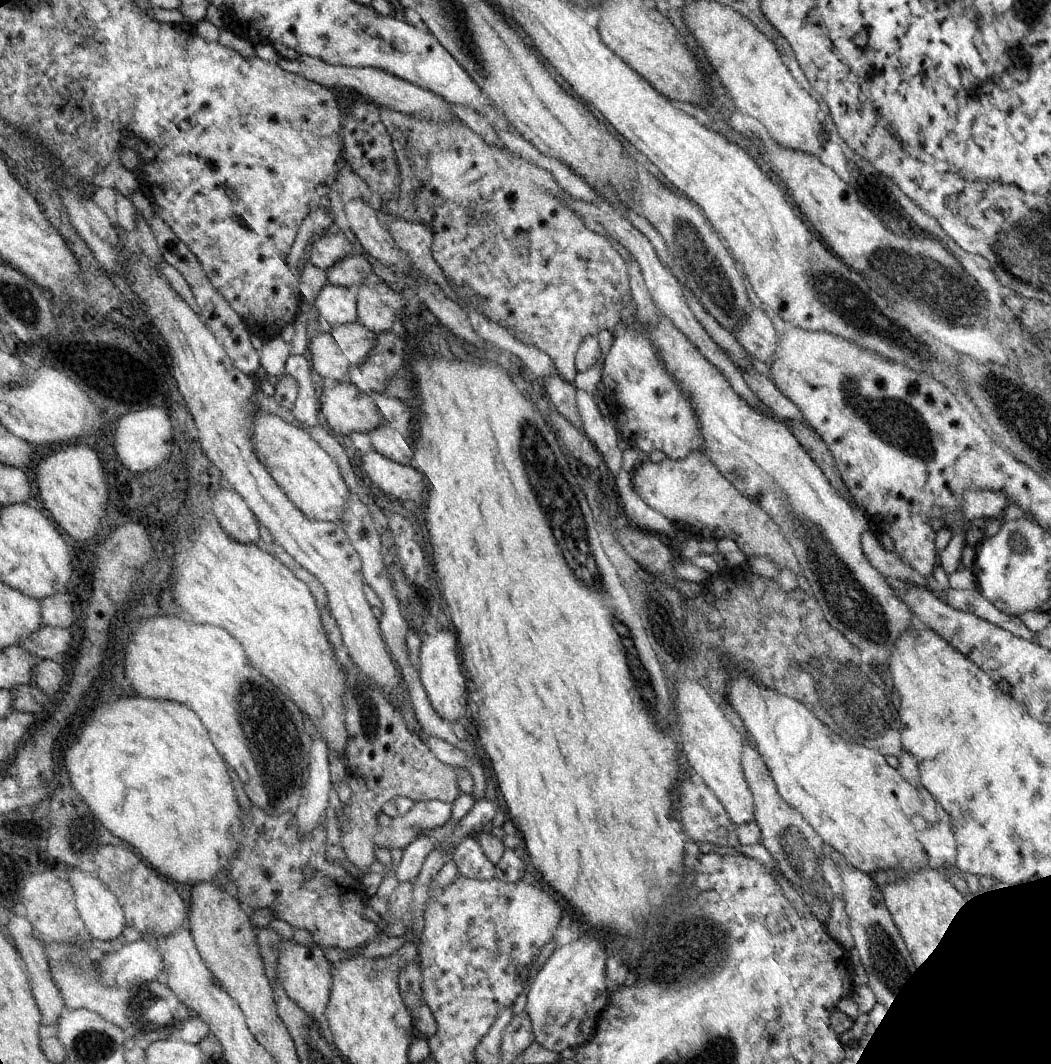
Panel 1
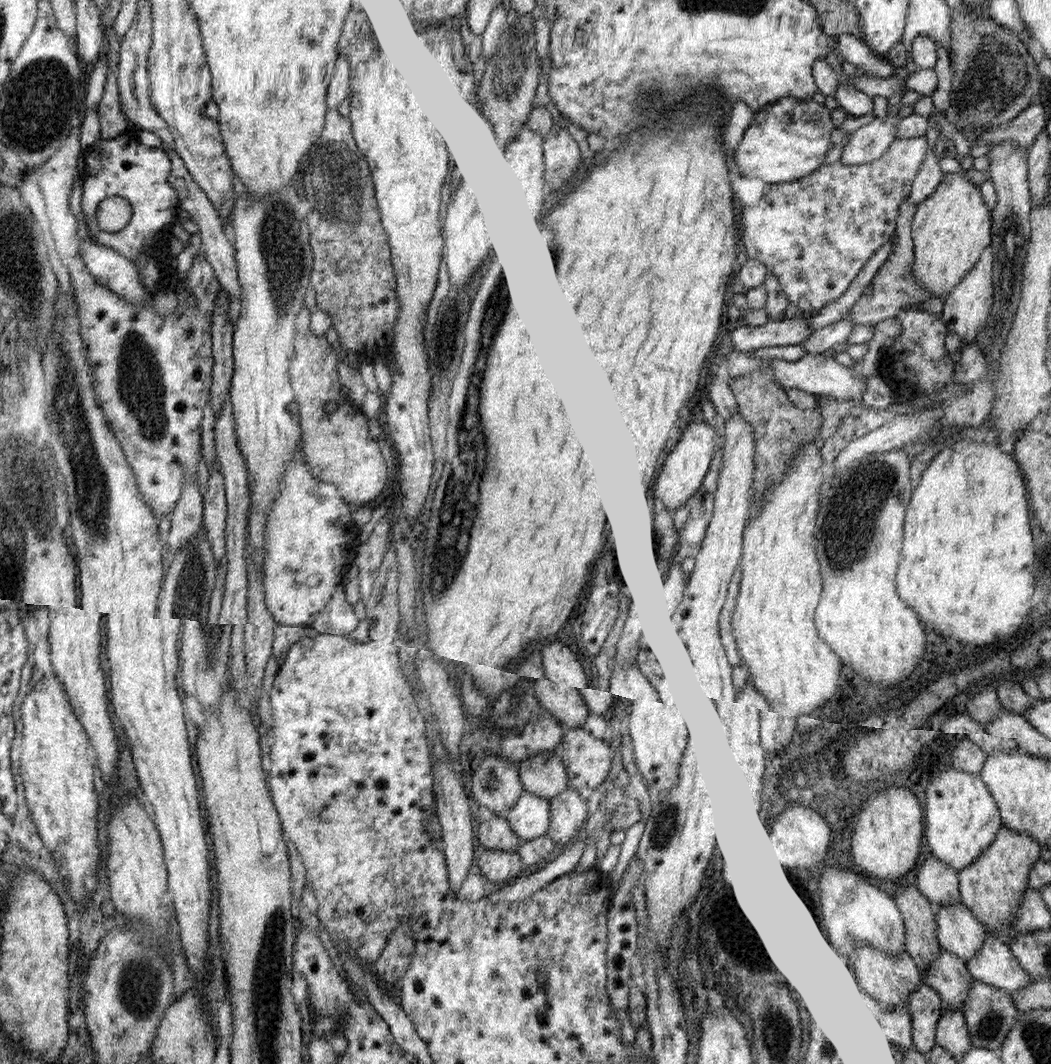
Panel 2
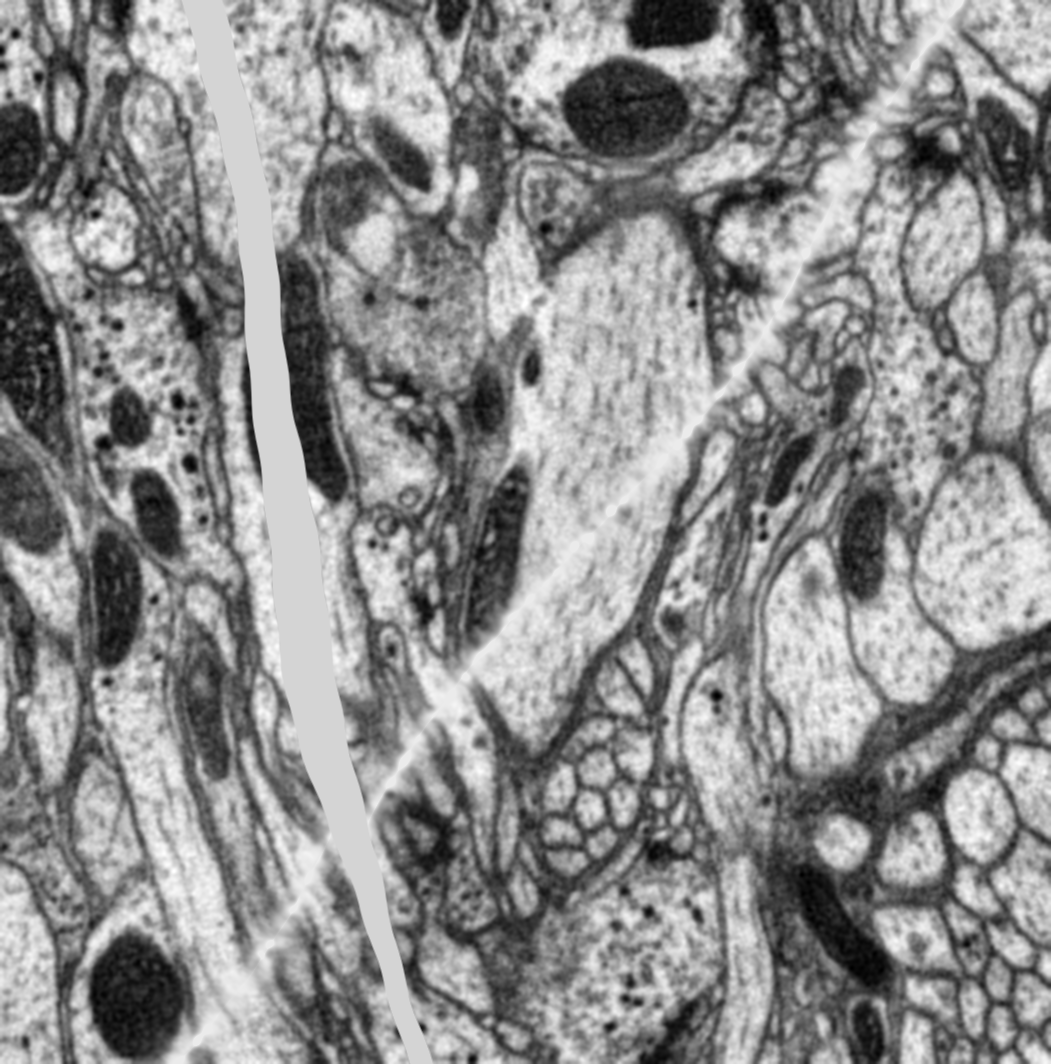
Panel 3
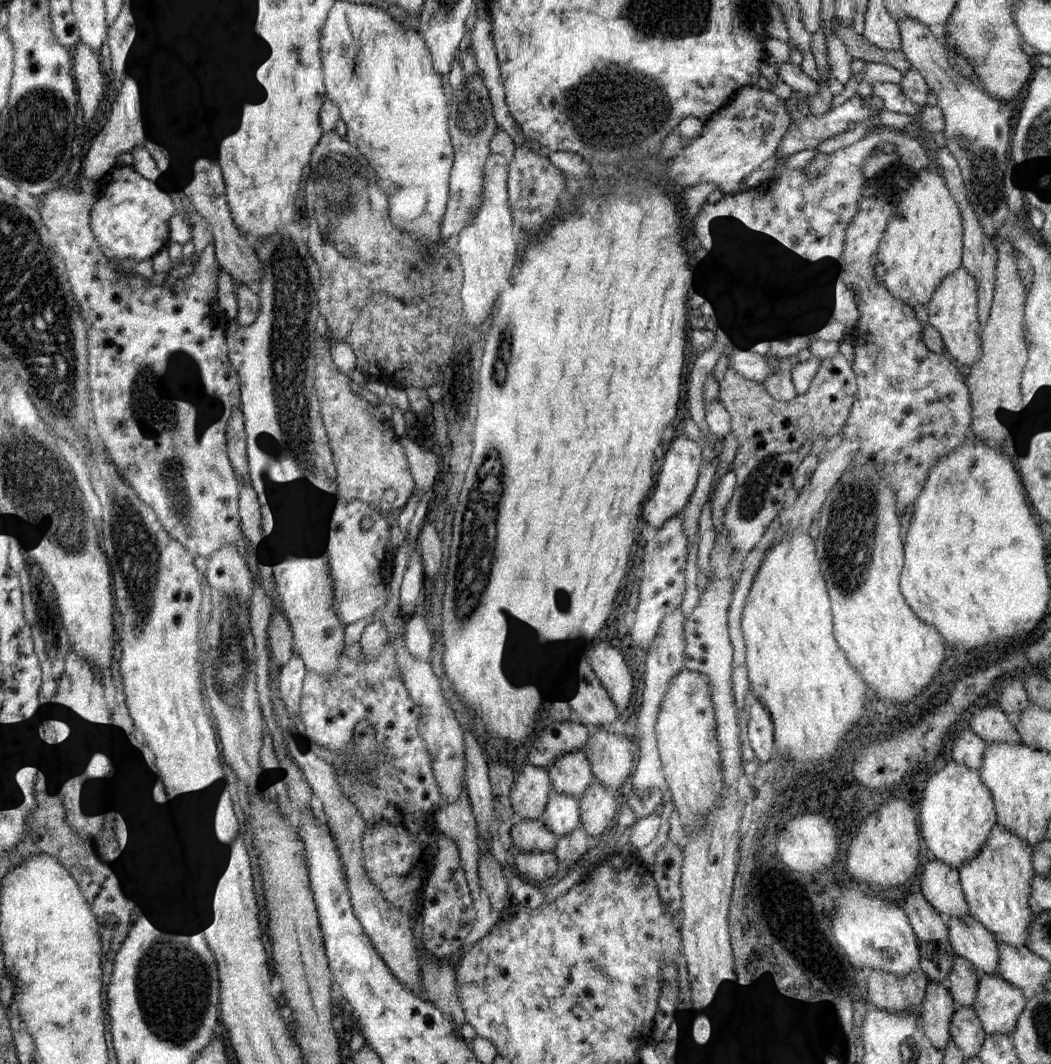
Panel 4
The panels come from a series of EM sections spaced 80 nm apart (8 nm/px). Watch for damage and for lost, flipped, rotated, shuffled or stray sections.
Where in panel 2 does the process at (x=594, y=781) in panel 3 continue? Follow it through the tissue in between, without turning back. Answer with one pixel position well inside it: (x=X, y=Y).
(x=543, y=775)

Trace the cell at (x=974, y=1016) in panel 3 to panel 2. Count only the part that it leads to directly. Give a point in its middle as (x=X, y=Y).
(x=926, y=1007)

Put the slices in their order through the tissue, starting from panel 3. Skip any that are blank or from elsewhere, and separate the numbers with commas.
3, 4, 1, 2

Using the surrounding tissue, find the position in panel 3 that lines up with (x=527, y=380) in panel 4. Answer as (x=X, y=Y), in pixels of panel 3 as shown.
(x=560, y=379)

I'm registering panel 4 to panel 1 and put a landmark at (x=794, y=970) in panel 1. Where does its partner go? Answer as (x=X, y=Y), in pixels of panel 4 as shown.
(x=538, y=0)

